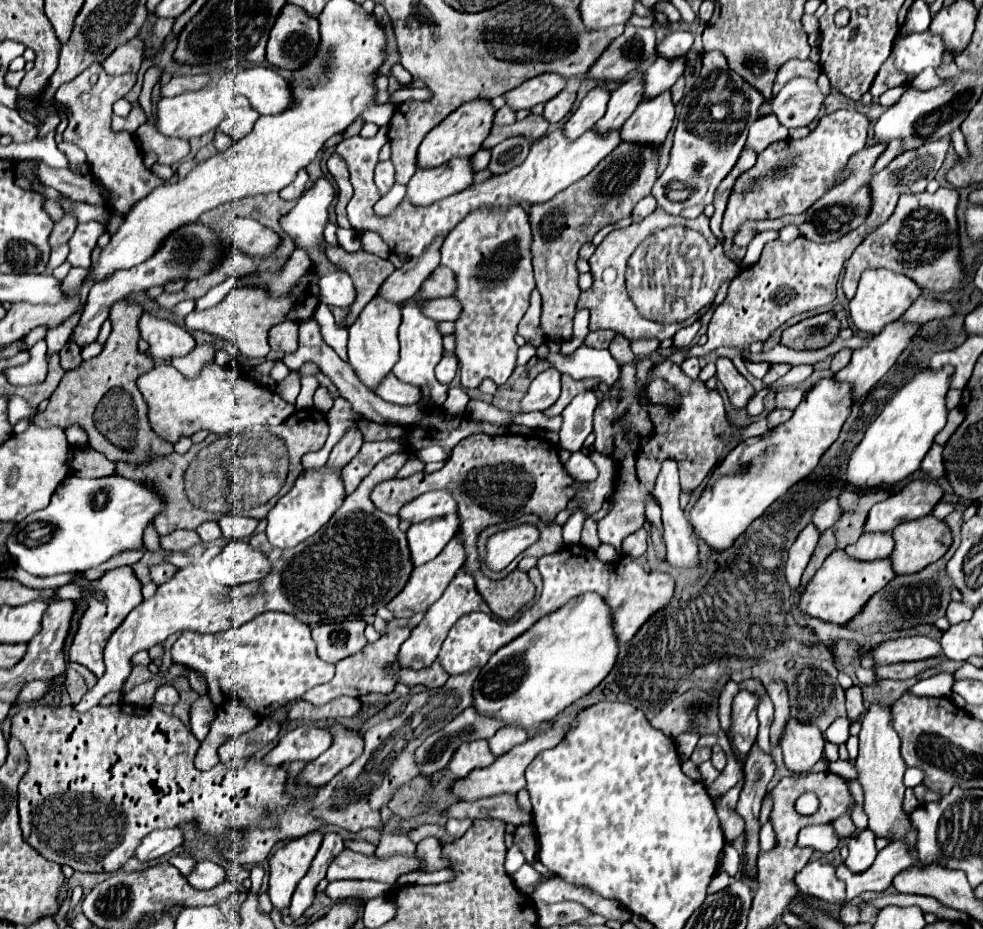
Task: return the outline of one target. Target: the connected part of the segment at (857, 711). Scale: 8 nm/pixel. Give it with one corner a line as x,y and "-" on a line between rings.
852,685
850,689
846,689
846,711
848,711
848,719
852,721
862,719
864,705
862,705
862,689
858,685

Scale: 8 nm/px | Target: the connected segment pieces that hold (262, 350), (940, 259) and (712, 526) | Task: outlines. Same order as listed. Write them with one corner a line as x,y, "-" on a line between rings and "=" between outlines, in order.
310,269
308,275
300,279
294,289
294,295
272,299
264,289
232,289
216,307
206,311
192,311
186,317
188,331
204,331
214,337
226,339
234,343
244,359
264,359
270,351
268,347
268,329
280,321
304,321
312,317
318,305
318,277
316,271
=
938,189
934,195
926,191
918,195
902,195
892,217
880,225
880,229
872,231
846,261
844,293
852,297
862,271
878,267
908,275
932,295
944,295
960,287
964,279
964,265
958,245
958,201
960,195
956,189
=
822,379
804,393
804,401
784,425
774,427
764,437
752,437
738,443
724,461
714,467
708,477
708,487
690,509
688,521
692,537
704,541
714,551
730,549
756,517
764,515
780,495
814,471
822,453
838,439
838,433
850,415
852,401
848,395
848,385
836,385
834,379

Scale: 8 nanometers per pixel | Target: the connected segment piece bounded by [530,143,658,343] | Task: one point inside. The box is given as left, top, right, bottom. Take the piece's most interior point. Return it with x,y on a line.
561,226

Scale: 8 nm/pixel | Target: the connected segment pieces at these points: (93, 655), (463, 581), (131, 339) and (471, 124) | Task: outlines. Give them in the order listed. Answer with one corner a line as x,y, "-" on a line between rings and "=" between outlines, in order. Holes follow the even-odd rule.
124,565
124,567
116,567
116,569
110,569
106,575
102,575
100,579
86,579
82,573
80,577
76,577
74,581
78,587
82,587
82,593
84,593
84,599
88,601
88,607
86,611
82,613
80,617
80,623
78,623
78,631
74,635
74,641
70,645
70,651
68,651
68,657
70,661
76,661
76,663
82,663
86,665
96,677
102,677
104,675
104,659
102,659
102,651
104,651
104,645
108,641
108,637
112,635
112,631
124,621
124,617
136,607
142,603
142,583
140,579
136,577
134,569
130,565
-
102,581
108,581
108,589
100,589
102,587
=
460,569
460,571
456,573
456,577
450,581
450,585
448,585
448,589
444,591
444,595
426,611
424,619
420,621
420,625
418,625
416,629
412,629
412,635
410,635
410,637
404,641
404,645
400,647
398,665
400,665
400,667
406,667
406,669
414,669
414,671
430,667
430,665
436,661
438,651
440,651
440,647
442,647
442,643
444,643
444,639
446,639
450,627
452,627
462,615
472,613
472,611
484,611
484,613
488,613
488,615
492,613
492,611
488,609
488,603
484,601
484,597
476,591
474,579
=
118,301
110,311
112,333
98,357
92,357
80,367
68,371
52,393
44,411
34,417
40,427
58,425
66,429
72,423
82,425
88,431
90,447
104,453
110,461
144,463
150,453
172,453
174,445
164,441
148,421
148,405
142,393
136,389
136,377
154,369
154,361
138,351
140,329
138,319
142,315
140,305
128,305
=
474,99
474,101
462,103
440,125
436,125
436,129
432,129
428,137
424,137
420,145
420,153
416,155
416,167
432,169
432,165
444,165
444,161
450,161
452,157
472,157
488,137
492,129
492,117
494,117
494,109
486,99

